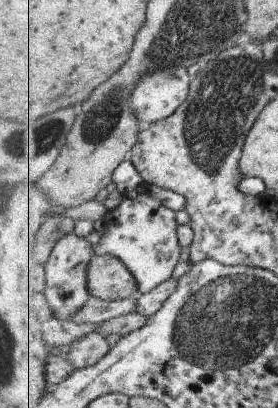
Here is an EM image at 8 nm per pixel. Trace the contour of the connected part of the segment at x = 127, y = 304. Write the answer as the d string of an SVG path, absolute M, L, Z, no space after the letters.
M138 294L127 298L118 299L117 301L109 301L91 295L84 306L84 309L73 318L72 321L77 323L95 323L97 325L104 324L113 318L136 312Z

